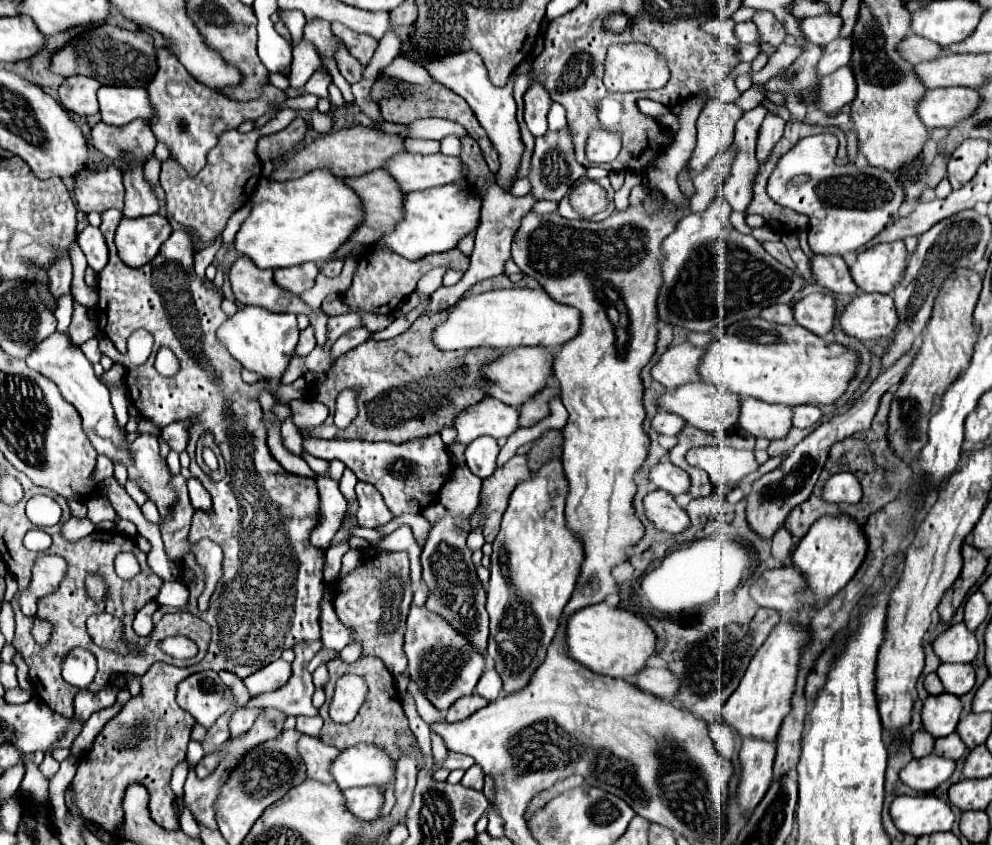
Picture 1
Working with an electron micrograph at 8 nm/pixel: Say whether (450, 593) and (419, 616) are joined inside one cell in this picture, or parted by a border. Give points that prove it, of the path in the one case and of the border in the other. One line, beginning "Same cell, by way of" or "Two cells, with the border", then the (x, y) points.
Two cells, with the border (425, 606), (431, 612), (436, 612), (439, 616), (443, 616), (447, 622), (452, 624), (452, 627), (456, 628), (456, 631), (463, 634)

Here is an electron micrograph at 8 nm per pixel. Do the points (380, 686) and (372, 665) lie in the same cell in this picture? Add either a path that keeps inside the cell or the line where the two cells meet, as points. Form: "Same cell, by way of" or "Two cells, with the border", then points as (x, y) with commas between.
Same cell, by way of (374, 676)

